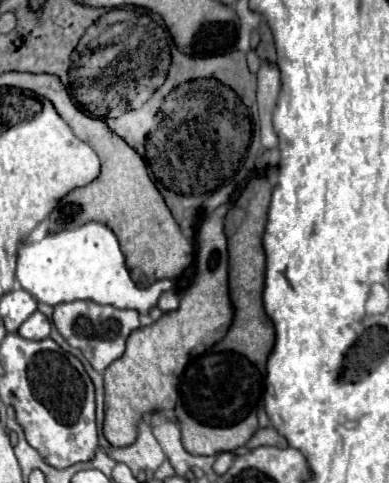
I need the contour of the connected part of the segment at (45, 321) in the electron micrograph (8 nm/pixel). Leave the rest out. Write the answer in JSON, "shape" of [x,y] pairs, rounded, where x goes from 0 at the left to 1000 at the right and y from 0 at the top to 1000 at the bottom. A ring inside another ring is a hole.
{"shape":[[[100,642],[90,650],[80,650],[59,671],[54,679],[44,683],[49,696],[59,700],[75,700],[75,704],[111,704],[121,700],[131,687],[131,667],[116,650],[105,650]]]}

